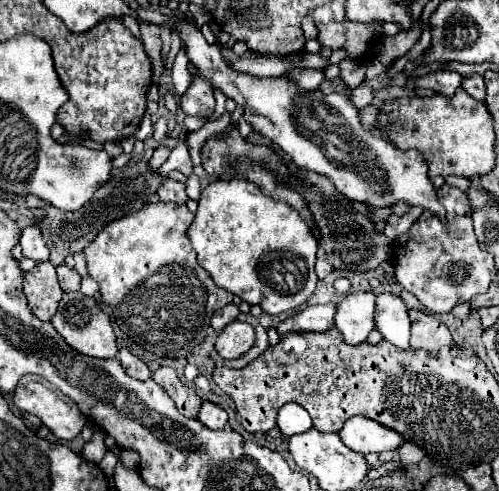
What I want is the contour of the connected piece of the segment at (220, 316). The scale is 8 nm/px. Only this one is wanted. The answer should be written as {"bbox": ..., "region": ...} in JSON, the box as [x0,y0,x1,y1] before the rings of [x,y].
{"bbox":[211,303,241,333],"region":[[[231,303],[231,305],[227,305],[227,307],[223,307],[223,309],[219,309],[219,311],[215,311],[215,313],[213,313],[213,317],[211,317],[211,327],[219,333],[227,323],[235,321],[239,313],[241,313],[241,311],[239,311],[239,307]]]}

